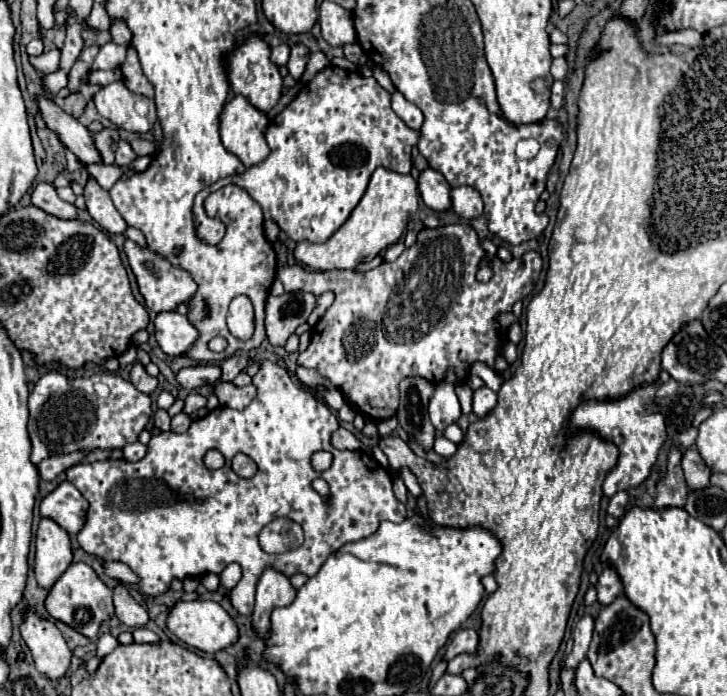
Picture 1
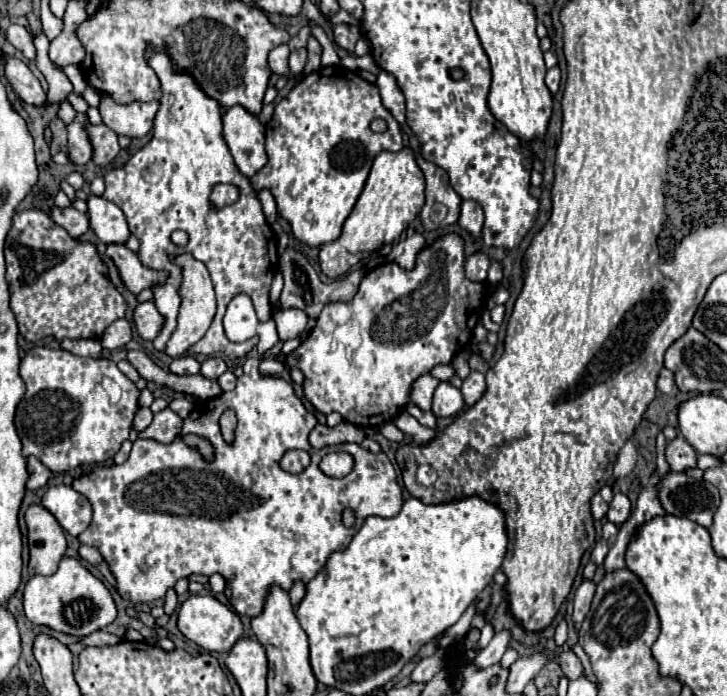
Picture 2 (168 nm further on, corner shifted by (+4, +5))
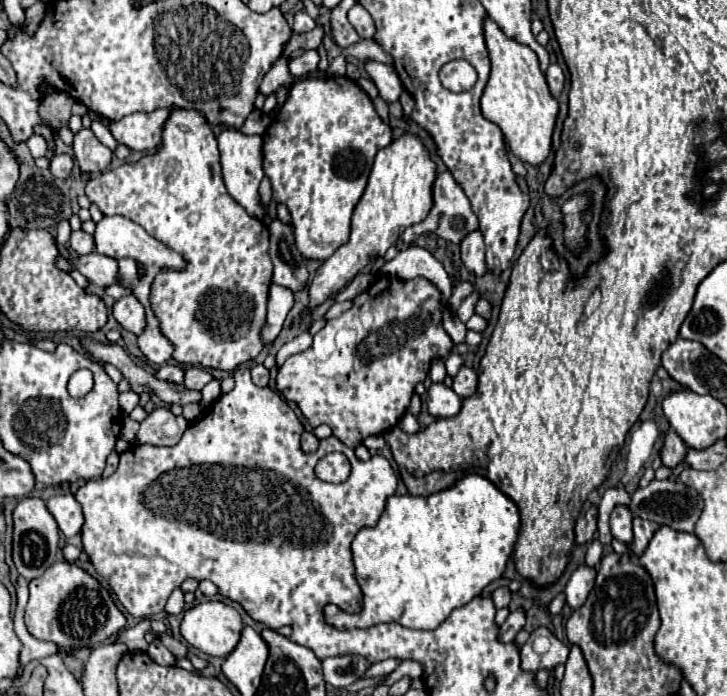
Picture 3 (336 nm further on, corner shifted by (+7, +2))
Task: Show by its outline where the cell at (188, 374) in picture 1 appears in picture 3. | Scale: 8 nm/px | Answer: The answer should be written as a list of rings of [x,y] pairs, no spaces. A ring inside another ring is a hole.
[[[164,364],[160,366],[160,370],[154,374],[158,380],[166,380],[166,382],[174,382],[174,384],[182,384],[184,380],[184,370],[176,364]]]

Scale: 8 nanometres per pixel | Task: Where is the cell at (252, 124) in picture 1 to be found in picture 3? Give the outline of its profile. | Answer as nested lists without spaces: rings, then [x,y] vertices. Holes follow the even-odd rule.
[[[224,128],[217,136],[218,148],[220,148],[220,164],[222,164],[222,178],[226,184],[228,194],[254,218],[262,220],[266,216],[266,208],[260,202],[258,186],[264,178],[262,170],[262,136],[246,136],[240,130]]]

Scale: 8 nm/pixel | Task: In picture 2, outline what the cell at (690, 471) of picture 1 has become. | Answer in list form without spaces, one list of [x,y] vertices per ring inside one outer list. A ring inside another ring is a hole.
[[[675,437],[667,445],[665,455],[667,455],[667,463],[669,463],[673,473],[683,473],[685,469],[697,467],[697,453],[683,437]]]

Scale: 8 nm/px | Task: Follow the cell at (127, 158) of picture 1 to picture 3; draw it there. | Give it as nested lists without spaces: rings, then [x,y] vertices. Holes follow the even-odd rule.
[[[82,128],[80,134],[74,136],[72,150],[80,170],[86,174],[100,174],[113,157],[113,151],[100,144],[90,128]]]

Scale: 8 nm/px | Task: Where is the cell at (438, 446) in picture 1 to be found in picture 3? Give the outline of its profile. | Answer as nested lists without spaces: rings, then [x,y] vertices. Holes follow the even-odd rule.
[[[406,412],[406,414],[404,414],[404,418],[400,420],[400,428],[402,428],[404,432],[408,432],[408,434],[416,434],[416,432],[420,430],[416,416],[414,416],[414,414],[410,414],[410,412]]]

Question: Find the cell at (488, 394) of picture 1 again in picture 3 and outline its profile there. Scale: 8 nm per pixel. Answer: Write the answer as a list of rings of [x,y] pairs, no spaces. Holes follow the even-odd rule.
[[[462,366],[460,372],[454,376],[454,384],[452,384],[452,390],[460,396],[460,398],[468,398],[476,392],[476,386],[478,386],[478,376],[472,368],[466,368]]]

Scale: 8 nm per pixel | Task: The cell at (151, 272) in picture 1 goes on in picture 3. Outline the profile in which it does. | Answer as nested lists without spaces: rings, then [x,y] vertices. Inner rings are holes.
[[[92,252],[88,256],[74,256],[74,260],[66,260],[62,254],[58,254],[56,266],[60,270],[64,270],[64,272],[78,270],[80,274],[84,274],[96,286],[114,284],[116,282],[116,274],[118,274],[116,262],[112,262],[112,258],[104,258],[104,256],[96,254],[96,252]]]

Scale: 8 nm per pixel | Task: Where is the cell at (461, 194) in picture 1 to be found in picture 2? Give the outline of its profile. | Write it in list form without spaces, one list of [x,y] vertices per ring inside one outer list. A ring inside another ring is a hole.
[[[471,199],[461,201],[459,225],[465,227],[473,237],[479,237],[481,227],[483,227],[483,209],[479,207],[479,203],[475,203]]]

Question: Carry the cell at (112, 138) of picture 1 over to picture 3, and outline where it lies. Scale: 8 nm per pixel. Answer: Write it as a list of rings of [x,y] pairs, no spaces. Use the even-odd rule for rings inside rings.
[[[60,154],[60,156],[54,156],[50,160],[50,172],[56,178],[66,178],[70,174],[72,166],[74,166],[74,162],[72,162],[72,158],[68,154]]]

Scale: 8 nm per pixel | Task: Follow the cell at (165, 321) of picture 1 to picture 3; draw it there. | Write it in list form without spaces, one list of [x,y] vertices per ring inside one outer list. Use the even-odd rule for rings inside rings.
[[[132,294],[122,296],[114,302],[112,316],[122,328],[134,334],[140,334],[140,330],[144,330],[144,308],[140,306],[140,302],[136,302],[136,298],[132,298]]]

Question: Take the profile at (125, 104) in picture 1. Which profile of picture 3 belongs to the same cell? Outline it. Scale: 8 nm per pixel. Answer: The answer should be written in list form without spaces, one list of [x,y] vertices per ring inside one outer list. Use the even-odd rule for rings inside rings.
[[[154,110],[150,114],[136,112],[124,116],[120,122],[110,122],[112,136],[130,150],[144,152],[162,144],[162,130],[170,116],[170,110]]]

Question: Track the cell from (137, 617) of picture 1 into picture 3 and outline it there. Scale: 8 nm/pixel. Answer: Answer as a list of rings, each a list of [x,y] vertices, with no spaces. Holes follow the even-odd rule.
[[[162,634],[160,636],[160,640],[162,640],[162,644],[176,656],[176,658],[186,658],[188,656],[188,648],[182,644],[182,642],[178,642],[178,640],[174,640],[172,636],[168,636],[168,634]]]

